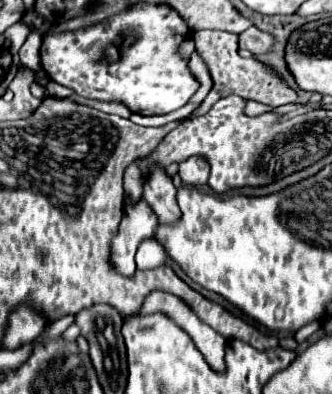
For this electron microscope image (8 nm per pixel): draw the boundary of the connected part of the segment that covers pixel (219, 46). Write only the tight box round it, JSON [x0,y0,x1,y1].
[192,30,297,114]

